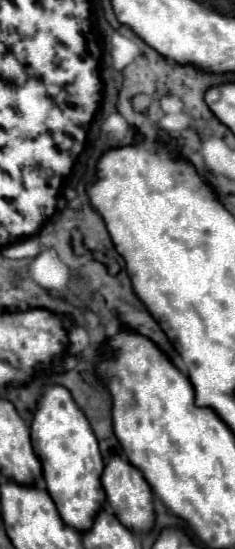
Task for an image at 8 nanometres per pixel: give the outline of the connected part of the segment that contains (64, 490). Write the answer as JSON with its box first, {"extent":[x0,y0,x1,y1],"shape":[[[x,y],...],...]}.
{"extent":[32,386,106,530],"shape":[[[46,386],[32,420],[32,446],[42,462],[48,494],[52,496],[62,520],[76,530],[90,530],[96,514],[106,504],[106,492],[100,476],[104,460],[98,440],[84,416],[64,386]]]}

